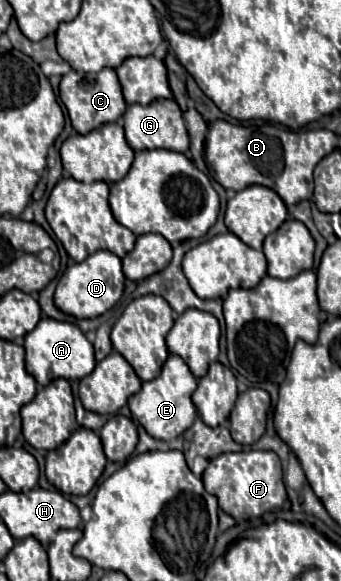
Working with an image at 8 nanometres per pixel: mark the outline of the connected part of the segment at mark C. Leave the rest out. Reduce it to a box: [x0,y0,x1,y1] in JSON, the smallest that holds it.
[60,69,126,135]

